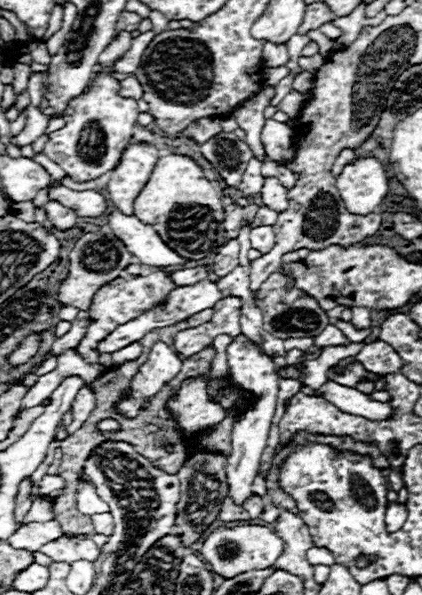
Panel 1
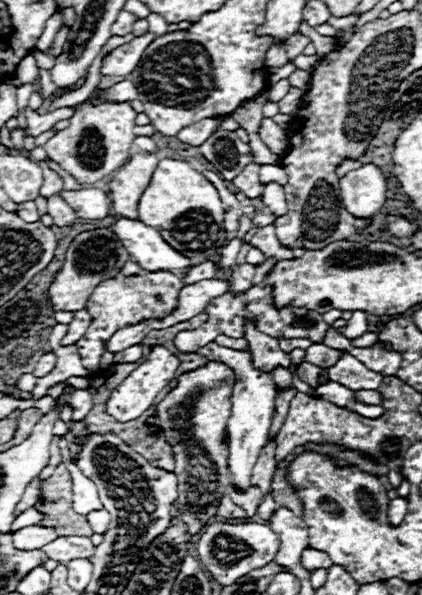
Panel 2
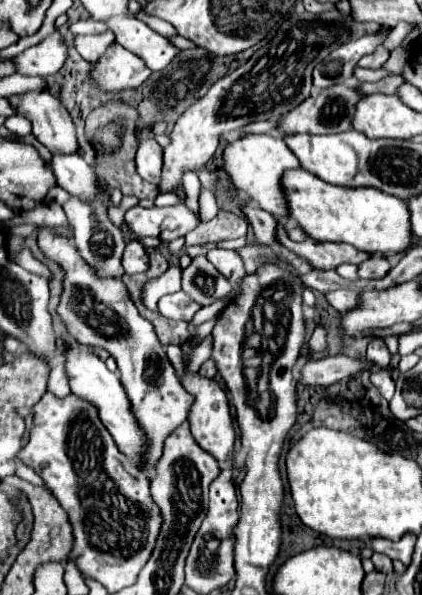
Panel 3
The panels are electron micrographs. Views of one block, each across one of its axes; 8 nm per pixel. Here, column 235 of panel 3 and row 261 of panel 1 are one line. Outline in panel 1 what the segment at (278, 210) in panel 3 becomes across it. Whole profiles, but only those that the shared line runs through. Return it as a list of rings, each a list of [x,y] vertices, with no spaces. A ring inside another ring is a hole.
[[[114,208],[108,214],[108,226],[126,244],[126,248],[130,248],[130,254],[140,258],[140,262],[146,266],[162,268],[162,266],[176,266],[186,262],[182,256],[172,252],[162,242],[154,226],[144,224],[134,214],[128,216],[122,214],[118,208]]]

